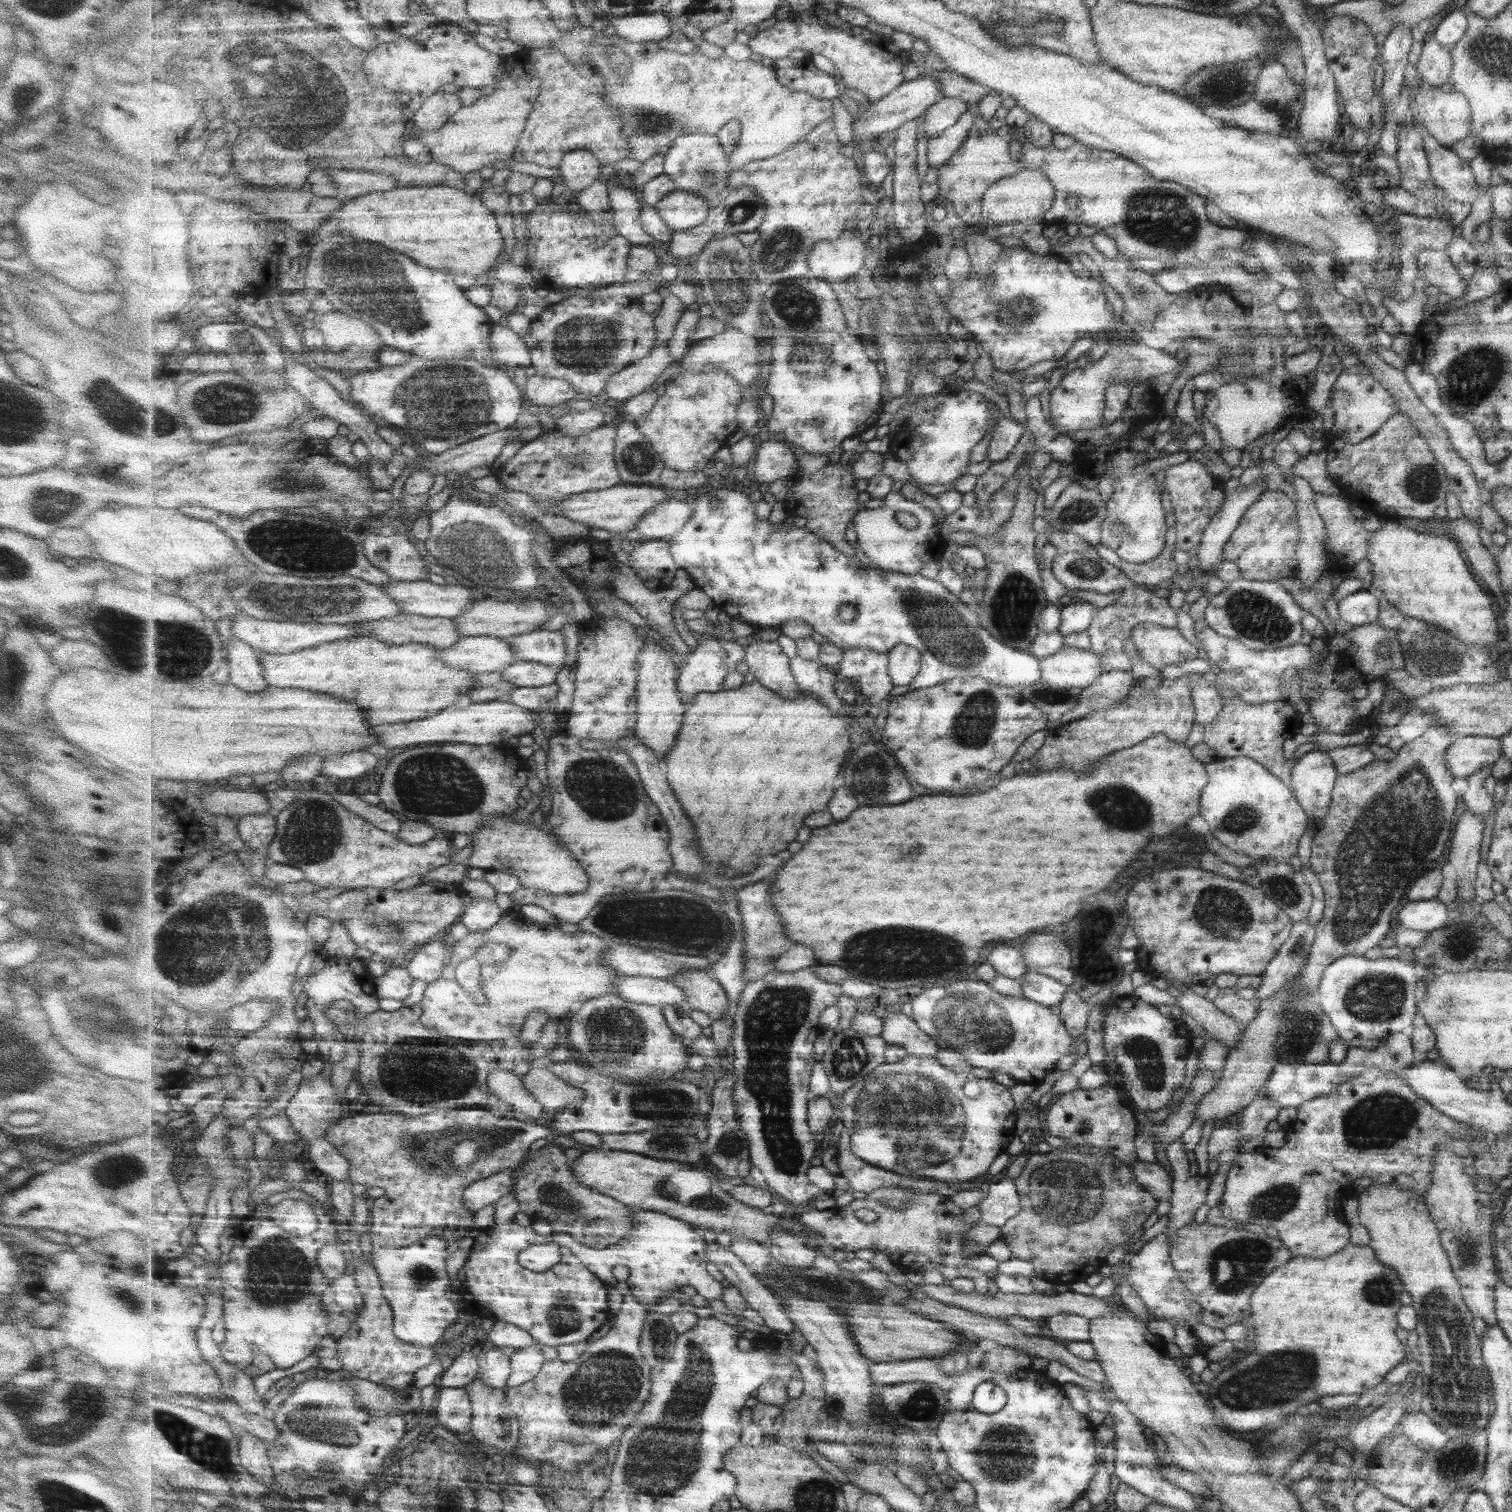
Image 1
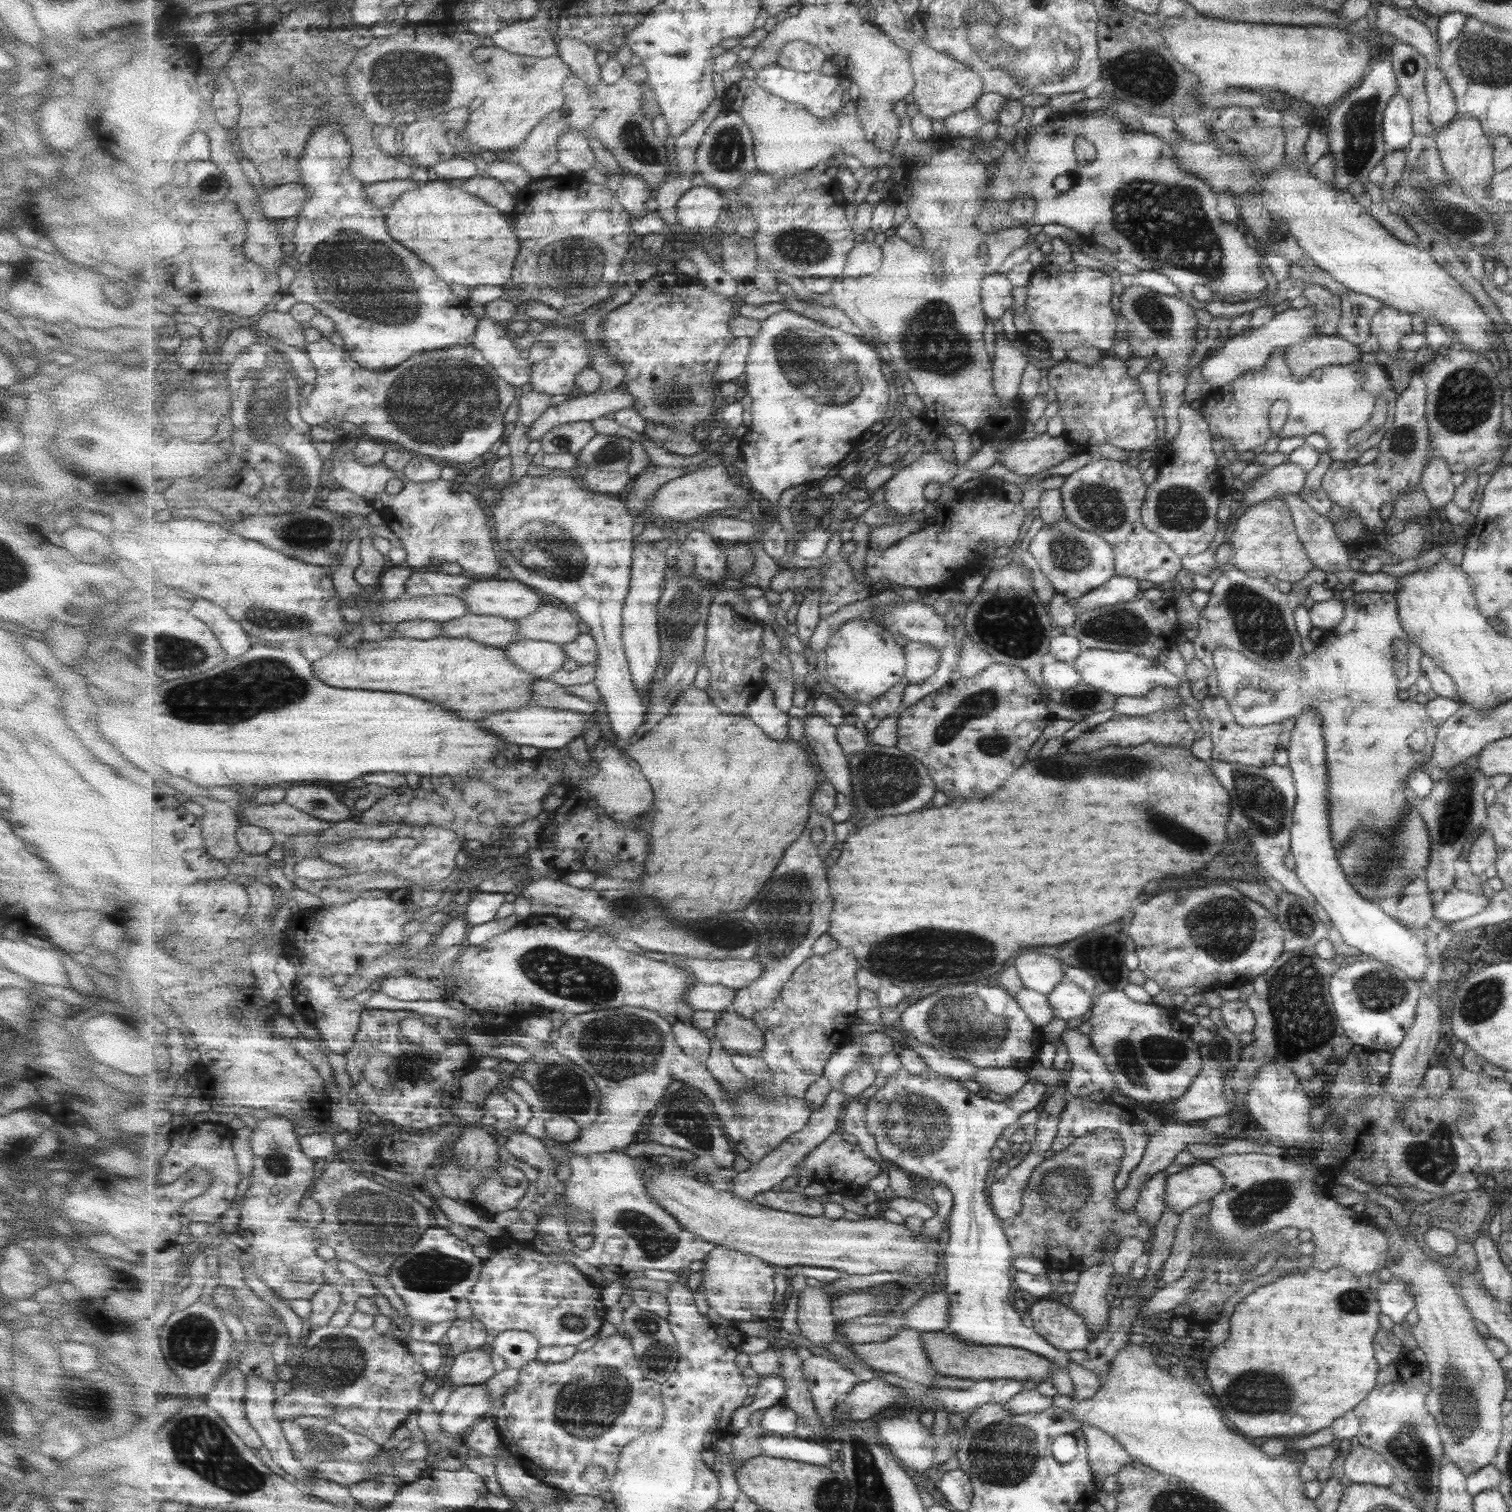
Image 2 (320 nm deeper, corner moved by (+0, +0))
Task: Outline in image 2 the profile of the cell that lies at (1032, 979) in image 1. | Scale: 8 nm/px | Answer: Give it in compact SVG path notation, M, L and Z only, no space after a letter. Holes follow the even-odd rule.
M1062 980L1047 994L1054 1016L1067 1021L1071 1018L1086 1017L1093 1004L1093 996L1073 983Z

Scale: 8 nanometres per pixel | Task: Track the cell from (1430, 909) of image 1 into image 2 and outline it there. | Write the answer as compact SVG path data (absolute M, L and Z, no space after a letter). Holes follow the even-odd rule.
M1452 889L1436 899L1432 918L1440 922L1455 923L1481 912L1487 907L1487 903L1488 892L1476 895Z

